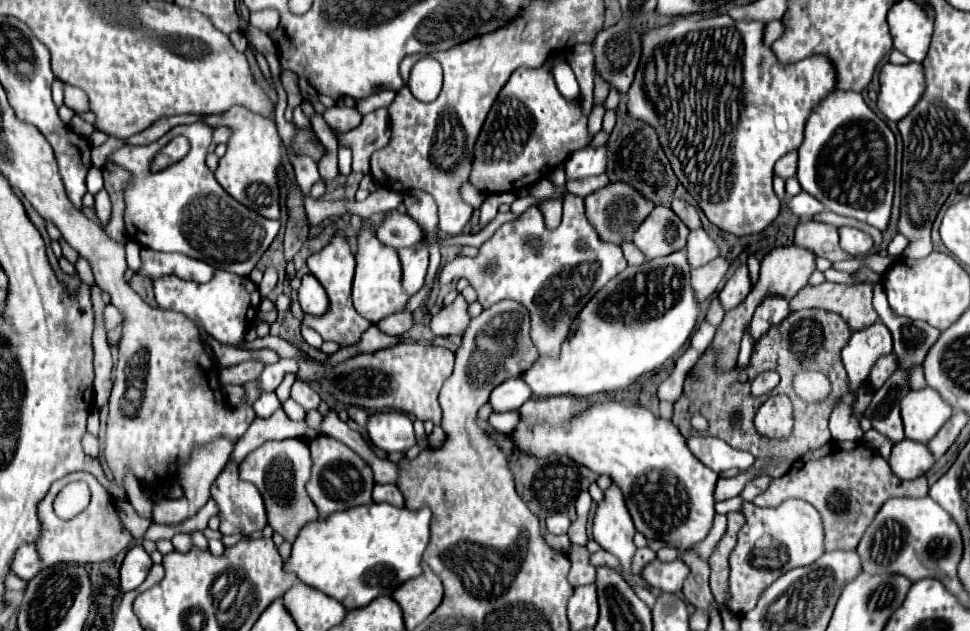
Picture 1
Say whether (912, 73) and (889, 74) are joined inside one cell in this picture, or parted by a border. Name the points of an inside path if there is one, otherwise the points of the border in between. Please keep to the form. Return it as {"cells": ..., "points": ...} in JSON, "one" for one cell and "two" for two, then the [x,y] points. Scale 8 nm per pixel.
{"cells":"one","points":[[900,76]]}

